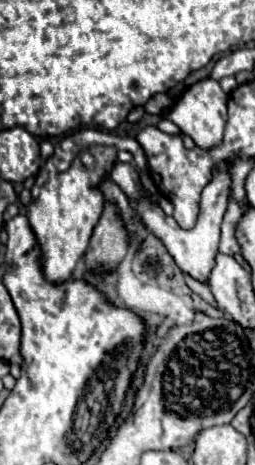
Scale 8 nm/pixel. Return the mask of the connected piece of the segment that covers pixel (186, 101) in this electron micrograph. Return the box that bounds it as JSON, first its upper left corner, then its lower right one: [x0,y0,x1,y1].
[163,78,229,148]

